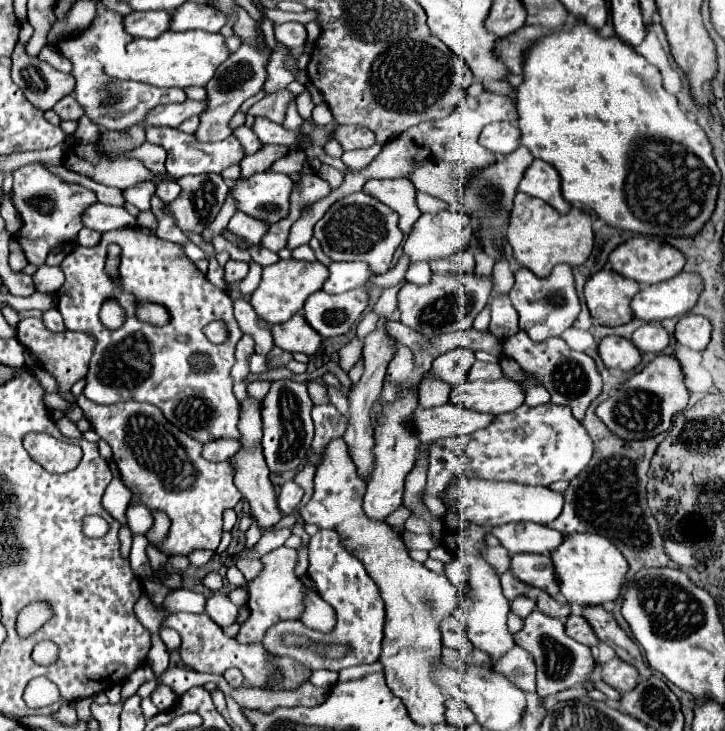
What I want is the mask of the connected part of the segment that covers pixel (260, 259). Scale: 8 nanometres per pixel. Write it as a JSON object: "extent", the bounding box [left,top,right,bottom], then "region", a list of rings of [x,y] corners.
{"extent":[248,246,280,266],"region":[[[256,246],[256,248],[248,248],[250,256],[254,262],[258,262],[260,266],[270,266],[270,264],[276,264],[280,260],[280,256],[276,252],[270,252],[268,248],[264,246]]]}

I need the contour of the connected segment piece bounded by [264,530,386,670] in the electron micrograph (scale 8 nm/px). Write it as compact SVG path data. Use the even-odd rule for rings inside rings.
M318 530L316 536L310 538L308 550L310 550L308 552L308 560L310 560L308 574L316 582L320 596L336 610L336 616L338 616L336 628L332 634L322 634L322 632L306 628L302 622L278 622L276 626L272 626L268 630L268 634L264 638L264 648L272 654L278 654L278 656L292 656L308 668L318 668L316 656L320 655L316 652L286 647L284 636L294 634L294 636L306 636L318 644L344 644L344 646L348 646L348 656L344 656L344 658L328 660L324 656L322 662L324 662L326 670L342 670L342 668L356 666L356 664L376 662L380 656L382 628L384 628L384 616L386 616L380 588L376 588L376 582L368 576L368 572L364 570L364 564L340 546L340 538L334 530Z

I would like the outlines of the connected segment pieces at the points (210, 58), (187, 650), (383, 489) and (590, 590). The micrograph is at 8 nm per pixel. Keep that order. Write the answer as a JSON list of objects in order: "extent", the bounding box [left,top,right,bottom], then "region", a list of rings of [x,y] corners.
[{"extent":[104,30,230,88],"region":[[[202,30],[188,32],[164,32],[158,38],[136,38],[126,46],[126,56],[118,62],[104,64],[104,72],[112,78],[134,80],[152,84],[158,88],[188,88],[204,86],[214,70],[230,56],[224,38],[220,34],[208,34]]]},{"extent":[164,612,274,688],"region":[[[176,612],[168,616],[168,622],[164,622],[166,628],[174,628],[182,638],[182,662],[196,670],[196,672],[208,672],[208,674],[222,674],[228,668],[240,668],[244,678],[248,680],[248,686],[264,688],[264,684],[272,678],[274,666],[270,664],[268,652],[260,644],[238,644],[234,638],[224,636],[222,628],[210,620],[208,614],[184,614]]]},{"extent":[364,390,420,522],"region":[[[404,390],[400,394],[400,400],[382,408],[382,420],[378,422],[378,426],[374,430],[376,468],[372,472],[372,480],[368,482],[368,490],[364,496],[364,512],[370,520],[384,522],[394,510],[404,506],[404,480],[406,480],[408,472],[414,468],[416,452],[420,446],[420,442],[416,440],[416,436],[410,428],[410,414],[416,410],[416,406],[418,406],[416,394],[412,390]]]},{"extent":[550,532,628,604],"region":[[[572,532],[564,534],[564,544],[550,552],[552,562],[556,564],[556,576],[564,586],[564,598],[568,602],[586,604],[604,604],[618,598],[628,564],[620,550],[606,538],[596,532]]]}]

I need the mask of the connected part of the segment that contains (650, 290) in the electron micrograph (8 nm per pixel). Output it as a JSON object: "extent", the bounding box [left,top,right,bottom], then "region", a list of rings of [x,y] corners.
{"extent":[632,272,702,322],"region":[[[680,272],[668,282],[644,286],[632,300],[634,318],[644,322],[662,322],[666,318],[688,314],[702,290],[702,280],[696,274]]]}

